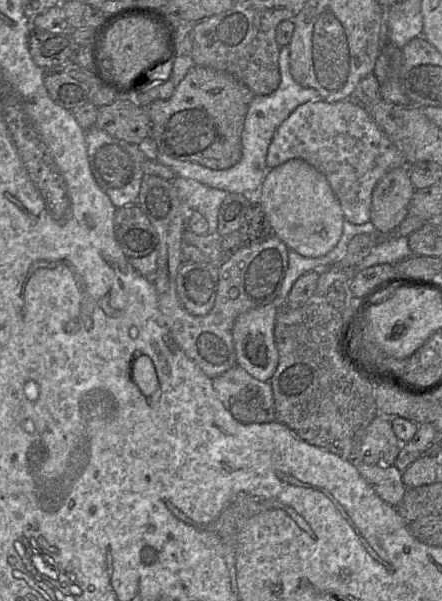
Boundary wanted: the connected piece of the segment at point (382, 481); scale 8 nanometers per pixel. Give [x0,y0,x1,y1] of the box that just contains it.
[347,458,406,507]

